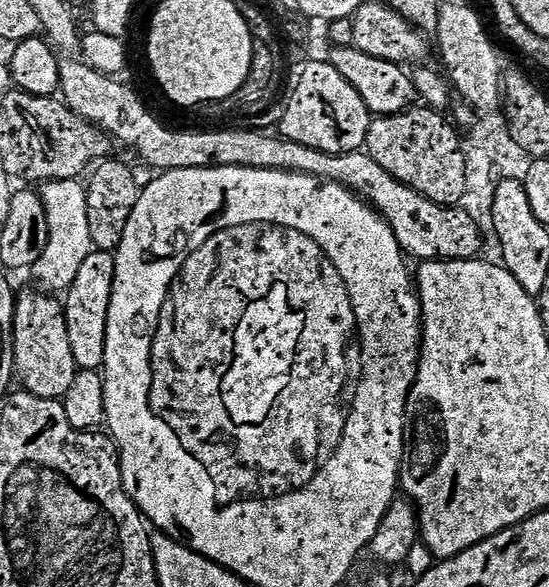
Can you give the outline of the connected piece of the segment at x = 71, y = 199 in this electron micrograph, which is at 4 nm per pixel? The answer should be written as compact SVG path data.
M69 180L66 182L46 182L43 183L39 187L38 193L40 195L40 203L44 206L44 220L47 223L47 238L45 240L45 244L41 249L39 258L36 259L35 262L32 263L30 267L30 273L33 274L34 277L37 278L38 281L41 282L43 289L48 292L56 292L52 290L60 290L59 292L67 291L69 284L74 280L74 276L78 274L78 268L82 266L82 260L86 260L86 256L90 253L90 239L88 237L88 210L86 208L86 200L84 199L84 195L86 193L85 187L81 185L79 181Z

